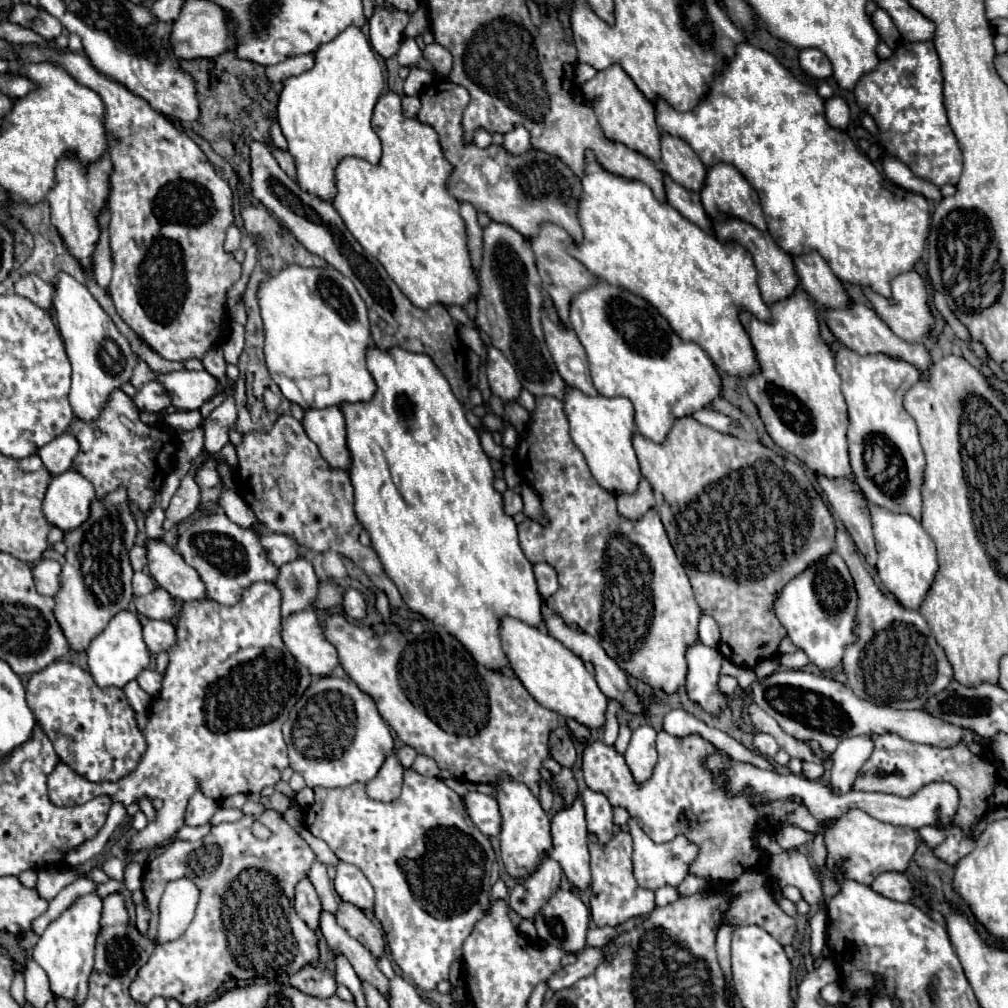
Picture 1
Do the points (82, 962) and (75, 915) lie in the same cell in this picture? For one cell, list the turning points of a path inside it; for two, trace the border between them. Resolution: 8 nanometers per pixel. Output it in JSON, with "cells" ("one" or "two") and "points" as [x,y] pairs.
{"cells":"one","points":[[78,960],[78,924]]}

